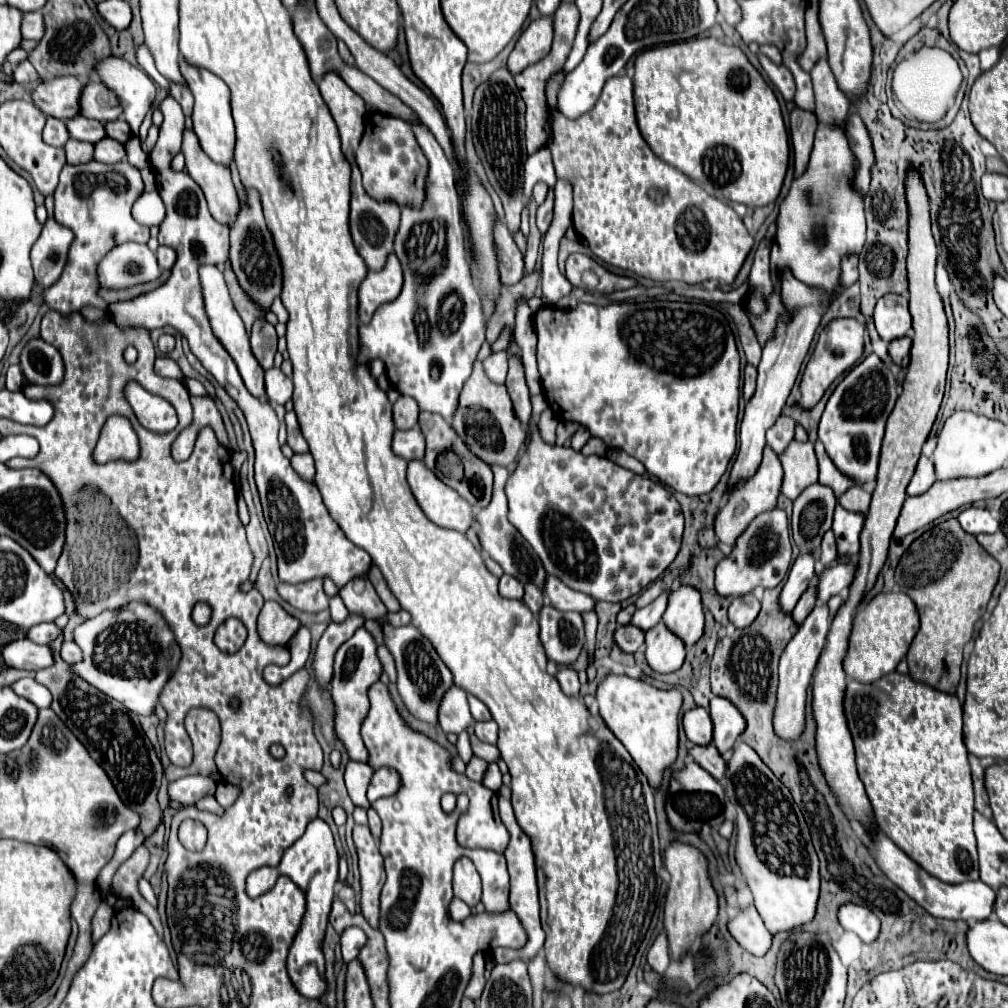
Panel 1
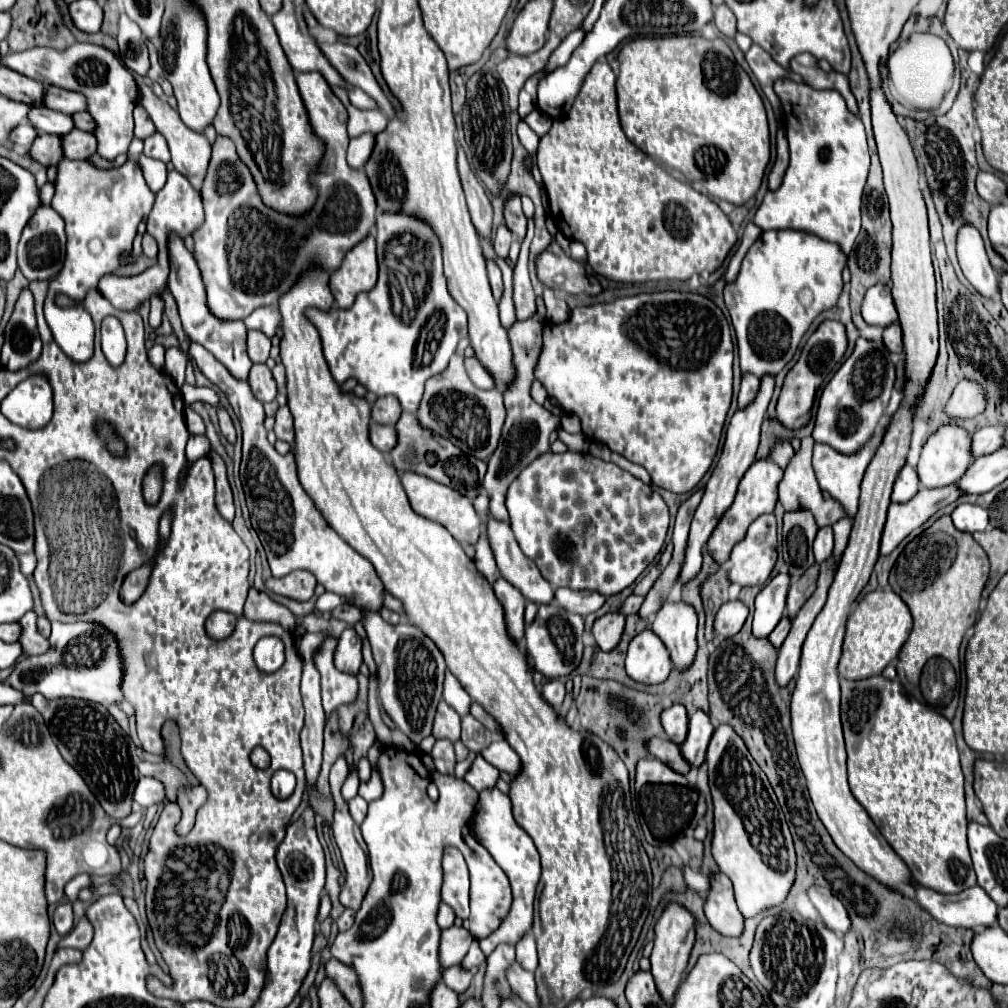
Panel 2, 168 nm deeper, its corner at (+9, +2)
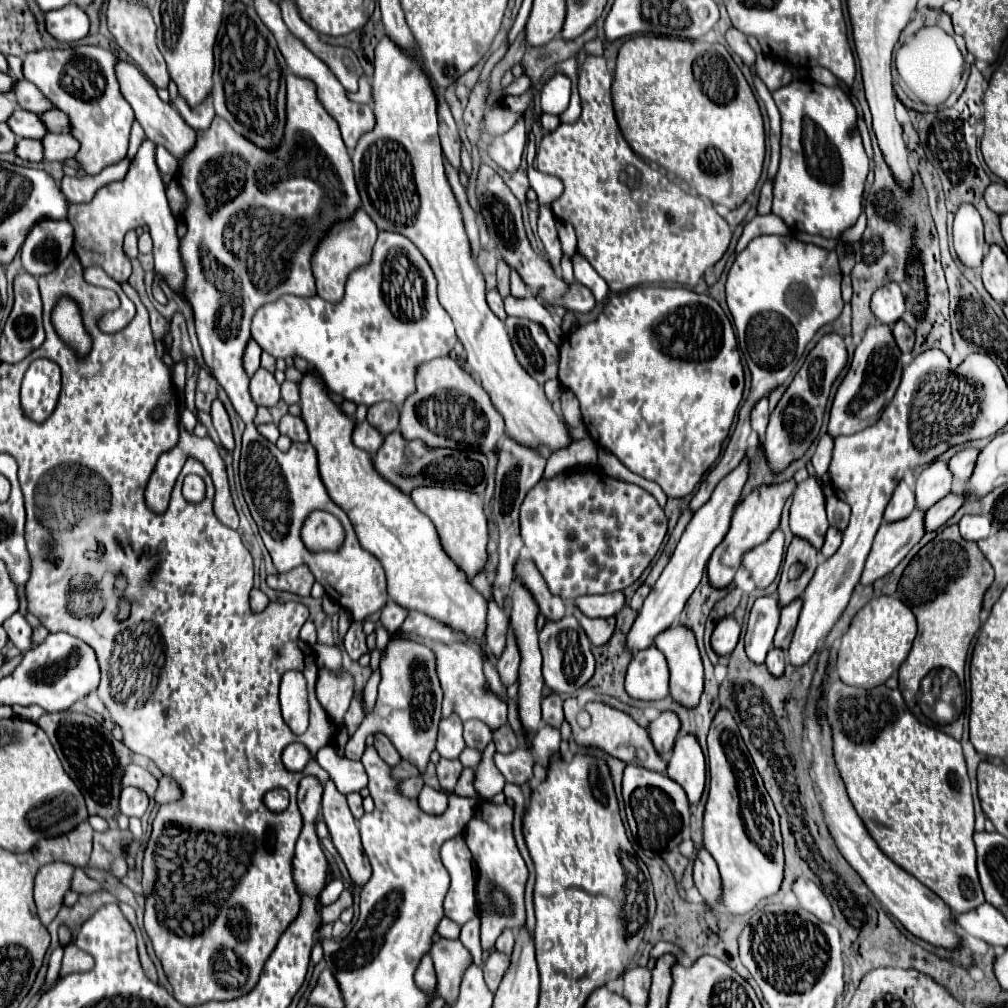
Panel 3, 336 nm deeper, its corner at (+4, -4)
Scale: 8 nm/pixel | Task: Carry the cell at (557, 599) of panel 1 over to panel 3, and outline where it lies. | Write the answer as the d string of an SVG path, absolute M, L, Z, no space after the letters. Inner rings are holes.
M621 591L607 593L607 595L591 595L591 597L577 597L573 605L587 617L611 617L615 615L625 603Z

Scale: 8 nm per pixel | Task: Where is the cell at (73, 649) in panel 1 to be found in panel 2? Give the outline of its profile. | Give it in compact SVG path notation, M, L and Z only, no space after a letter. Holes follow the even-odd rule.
M24 615L22 619L18 619L18 623L20 623L20 627L22 627L22 633L20 633L18 643L22 645L24 655L38 655L38 653L46 651L48 641L46 641L36 629L30 627L30 623L28 623L28 615Z

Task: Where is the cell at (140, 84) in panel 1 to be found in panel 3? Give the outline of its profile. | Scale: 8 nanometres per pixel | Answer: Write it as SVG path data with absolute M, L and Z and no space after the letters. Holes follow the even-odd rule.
M69 47L69 49L41 49L25 55L23 77L37 85L51 103L71 117L71 135L79 139L81 149L77 161L89 175L97 175L101 169L119 163L129 149L129 133L135 121L135 113L119 89L115 77L117 57L101 47Z

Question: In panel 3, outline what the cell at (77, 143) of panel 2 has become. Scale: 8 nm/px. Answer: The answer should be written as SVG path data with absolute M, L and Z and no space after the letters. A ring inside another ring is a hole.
M47 133L41 143L45 149L45 159L59 163L75 157L81 147L73 135L57 135L57 133Z

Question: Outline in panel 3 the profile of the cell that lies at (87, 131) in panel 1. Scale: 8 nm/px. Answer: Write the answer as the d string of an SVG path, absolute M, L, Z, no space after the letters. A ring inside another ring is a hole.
M19 109L11 115L11 119L7 121L7 125L11 127L11 131L17 137L31 137L31 139L41 139L47 135L47 127L43 125L43 119L27 109Z

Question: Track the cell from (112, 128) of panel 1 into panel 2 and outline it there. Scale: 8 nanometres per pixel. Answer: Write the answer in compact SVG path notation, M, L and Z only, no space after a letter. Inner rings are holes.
M86 111L74 113L74 115L72 115L72 121L74 121L74 127L76 127L76 129L82 129L82 131L94 131L94 121L92 121L90 113L86 113Z

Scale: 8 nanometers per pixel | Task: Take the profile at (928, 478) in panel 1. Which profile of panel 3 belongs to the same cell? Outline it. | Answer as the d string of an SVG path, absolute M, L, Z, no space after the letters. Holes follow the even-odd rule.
M901 481L897 487L895 487L895 493L885 509L885 515L883 515L883 521L899 521L899 519L905 519L911 511L915 509L915 493L913 489Z

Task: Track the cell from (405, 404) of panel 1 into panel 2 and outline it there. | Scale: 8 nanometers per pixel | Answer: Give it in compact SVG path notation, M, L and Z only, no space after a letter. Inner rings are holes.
M378 397L376 403L372 405L370 417L374 423L382 425L394 425L400 419L400 403L394 397Z

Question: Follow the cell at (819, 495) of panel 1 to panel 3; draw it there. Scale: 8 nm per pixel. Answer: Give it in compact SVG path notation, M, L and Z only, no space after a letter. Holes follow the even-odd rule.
M793 537L785 553L785 565L779 581L779 603L787 605L801 597L817 569L819 551L801 537Z

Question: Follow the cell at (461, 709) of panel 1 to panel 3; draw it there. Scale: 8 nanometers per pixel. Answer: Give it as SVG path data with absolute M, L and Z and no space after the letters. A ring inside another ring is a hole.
M455 715L441 719L439 737L437 737L437 751L441 753L441 757L457 759L463 749L465 749L465 743L463 743L461 719Z

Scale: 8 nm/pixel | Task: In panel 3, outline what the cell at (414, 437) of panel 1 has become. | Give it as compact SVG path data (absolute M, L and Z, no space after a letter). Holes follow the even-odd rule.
M359 423L353 431L353 443L371 455L375 453L375 449L379 449L379 445L383 445L383 435L369 423Z

